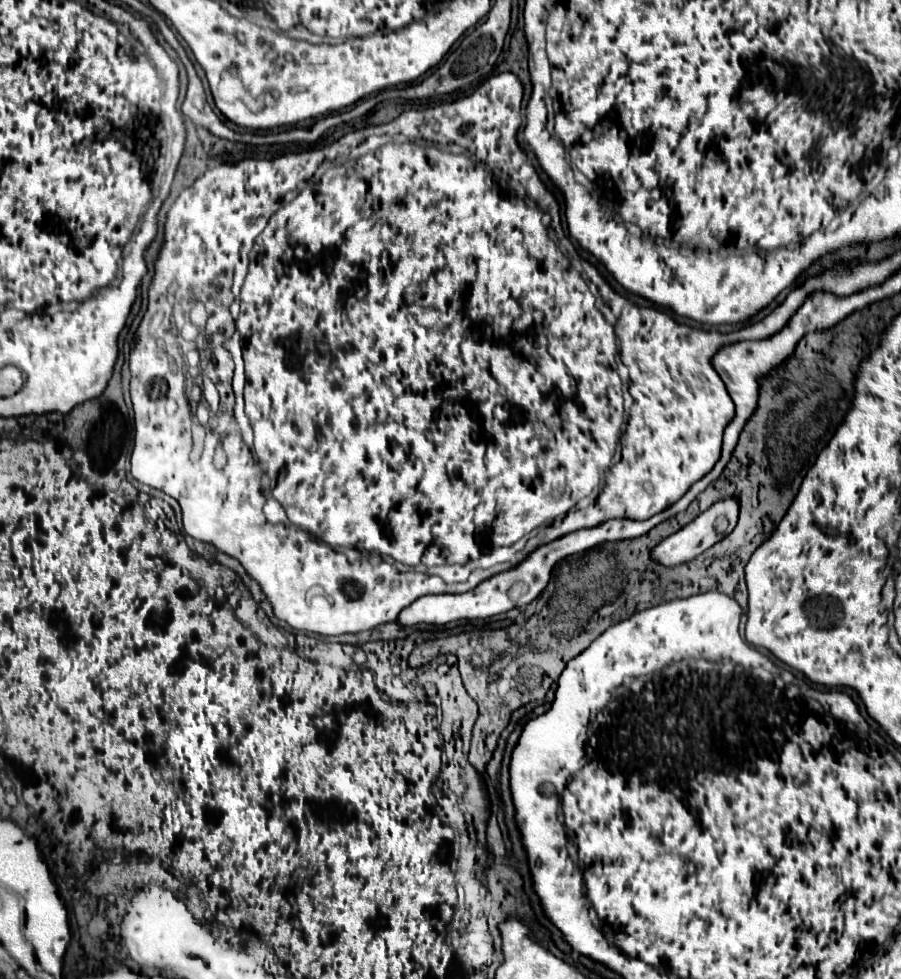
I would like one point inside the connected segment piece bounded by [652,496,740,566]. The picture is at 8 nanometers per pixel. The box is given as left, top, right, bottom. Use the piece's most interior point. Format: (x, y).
(712, 525)

